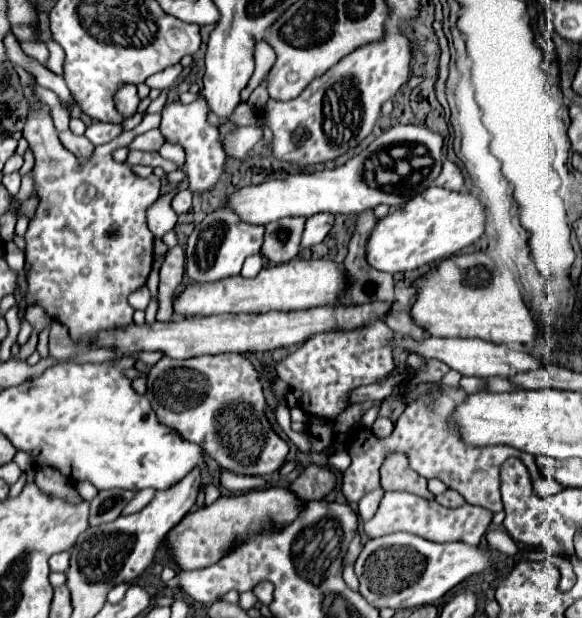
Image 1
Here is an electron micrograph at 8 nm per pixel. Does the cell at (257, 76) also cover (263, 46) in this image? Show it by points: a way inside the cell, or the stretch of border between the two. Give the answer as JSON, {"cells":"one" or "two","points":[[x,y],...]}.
{"cells":"one","points":[[263,61]]}

